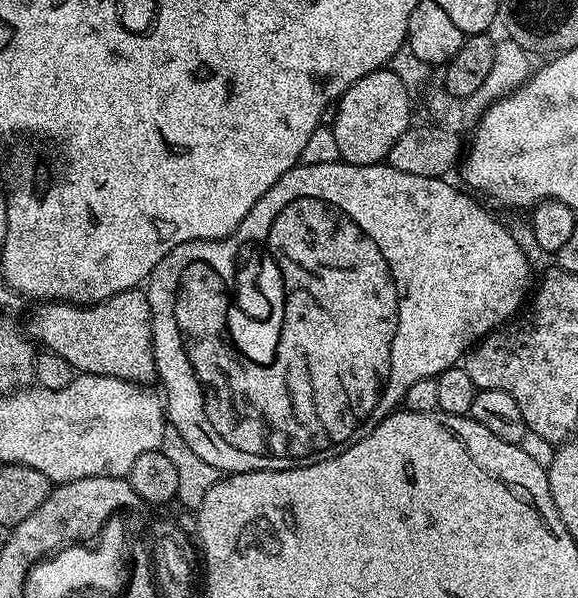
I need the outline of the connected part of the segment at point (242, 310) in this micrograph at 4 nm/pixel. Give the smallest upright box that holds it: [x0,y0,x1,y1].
[146,160,533,474]

